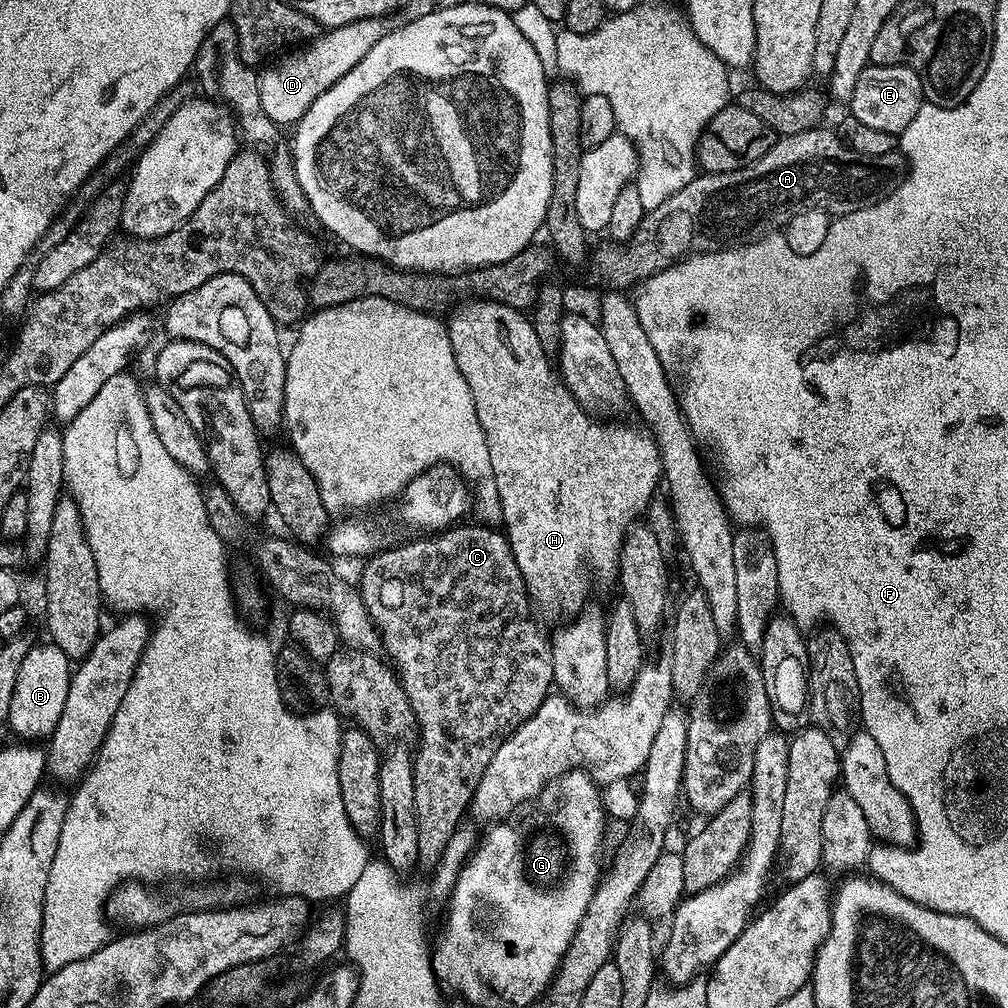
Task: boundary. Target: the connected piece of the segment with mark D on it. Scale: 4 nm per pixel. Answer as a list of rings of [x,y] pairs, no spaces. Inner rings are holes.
[[[368,16],[346,26],[321,31],[316,39],[281,55],[273,68],[261,71],[259,77],[262,110],[273,124],[292,126],[297,120],[301,120],[317,98],[326,94],[326,90],[330,90],[330,86],[334,86],[338,78],[346,78],[346,74],[350,74],[350,70],[354,70],[354,66],[358,66],[358,62],[362,62],[366,54],[370,54],[372,47],[390,30],[390,24],[386,21],[384,18]]]

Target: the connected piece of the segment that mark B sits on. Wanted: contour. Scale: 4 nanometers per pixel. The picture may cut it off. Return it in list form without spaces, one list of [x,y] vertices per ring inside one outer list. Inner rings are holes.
[[[45,642],[39,648],[29,647],[26,658],[22,658],[22,666],[18,666],[18,682],[10,702],[9,729],[15,735],[17,732],[25,736],[23,739],[28,742],[39,741],[39,736],[51,737],[56,723],[62,718],[62,710],[66,710],[73,671],[68,655],[57,644]]]

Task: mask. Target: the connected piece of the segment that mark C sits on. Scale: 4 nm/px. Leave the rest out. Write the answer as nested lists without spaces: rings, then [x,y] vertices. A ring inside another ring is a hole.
[[[463,524],[437,531],[435,534],[425,535],[428,536],[425,540],[412,540],[409,544],[398,545],[397,548],[386,549],[385,547],[377,551],[365,563],[369,564],[364,568],[364,586],[362,585],[367,607],[374,613],[375,623],[382,633],[383,643],[388,643],[389,654],[396,656],[397,662],[400,663],[398,672],[403,677],[404,689],[416,715],[418,733],[420,732],[420,753],[418,751],[415,753],[412,769],[414,770],[414,806],[418,818],[418,848],[424,848],[424,860],[428,860],[428,864],[431,864],[434,869],[441,863],[442,857],[448,851],[448,843],[452,838],[448,832],[454,835],[457,828],[461,826],[462,819],[460,818],[469,809],[472,795],[476,793],[476,787],[482,778],[482,773],[472,772],[472,768],[480,768],[480,764],[490,766],[490,758],[494,758],[492,748],[498,750],[496,744],[488,740],[488,736],[503,736],[506,739],[504,732],[510,735],[508,728],[512,729],[512,720],[522,722],[529,720],[531,716],[528,712],[534,715],[532,708],[537,711],[538,706],[542,706],[542,702],[550,694],[550,689],[554,684],[552,645],[549,637],[546,638],[540,633],[540,628],[536,625],[535,618],[532,617],[534,608],[528,599],[524,579],[518,570],[518,562],[514,558],[512,548],[508,545],[507,535],[500,530],[495,532],[492,528],[483,528],[480,524]]]

